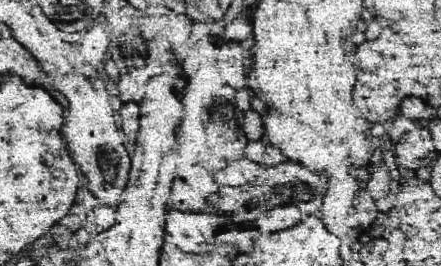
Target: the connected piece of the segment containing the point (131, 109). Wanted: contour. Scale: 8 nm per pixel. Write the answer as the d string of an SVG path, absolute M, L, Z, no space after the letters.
M124 103L120 109L120 123L122 123L122 133L124 139L132 145L138 135L138 121L140 121L140 107L136 103Z

